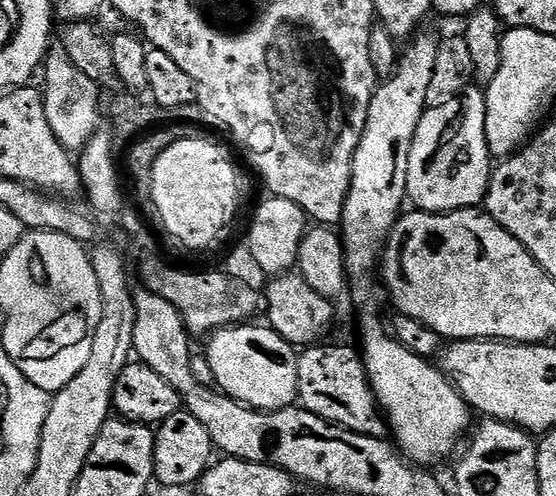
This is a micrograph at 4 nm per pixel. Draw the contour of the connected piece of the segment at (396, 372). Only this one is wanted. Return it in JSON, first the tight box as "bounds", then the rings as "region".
{"bounds":[342,33,473,468],"region":[[[417,33],[407,43],[407,46],[409,45],[408,51],[405,54],[403,51],[399,55],[396,70],[387,80],[381,81],[377,85],[376,94],[372,97],[366,128],[352,165],[352,187],[344,205],[342,237],[344,255],[348,265],[348,277],[351,279],[350,286],[353,291],[356,289],[356,298],[360,301],[360,338],[364,341],[364,346],[362,345],[364,367],[368,370],[368,379],[372,384],[372,390],[377,394],[377,401],[380,403],[387,425],[390,427],[391,437],[400,453],[409,461],[426,468],[436,468],[439,462],[446,461],[448,457],[451,459],[457,453],[462,439],[469,433],[470,427],[473,425],[473,411],[470,409],[467,399],[460,394],[451,378],[444,373],[439,365],[415,354],[413,350],[393,337],[389,327],[388,330],[384,327],[384,322],[380,319],[380,294],[376,291],[375,284],[368,279],[375,270],[377,273],[382,262],[384,247],[388,245],[388,235],[396,227],[396,220],[401,217],[402,211],[405,209],[403,206],[404,202],[406,206],[408,198],[410,144],[414,144],[414,132],[418,132],[418,124],[430,105],[428,100],[430,76],[434,76],[434,60],[438,56],[438,38],[432,34],[423,33]]]}

